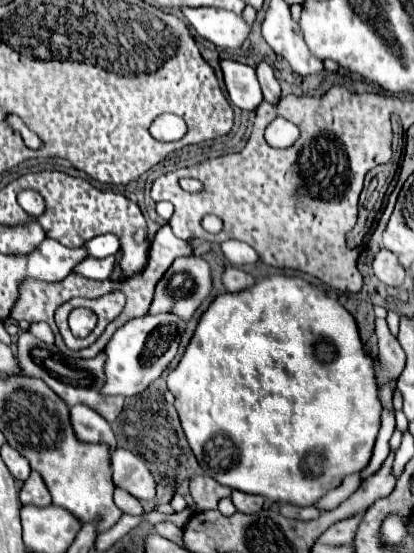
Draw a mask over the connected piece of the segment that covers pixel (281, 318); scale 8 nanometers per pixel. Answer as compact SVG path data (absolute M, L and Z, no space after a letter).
M289 275L255 277L255 283L239 293L217 295L209 305L209 309L201 315L197 329L179 365L175 367L173 373L169 373L167 389L175 395L175 409L179 413L183 431L203 471L209 477L219 479L219 483L229 485L231 489L263 495L277 503L281 501L281 503L293 503L301 507L315 505L327 491L335 489L343 481L343 477L367 467L377 433L381 429L381 403L379 403L379 389L377 389L377 377L375 377L375 361L365 351L355 317L337 299L329 299L327 293L321 293L319 287L311 285L301 277L289 277Z

